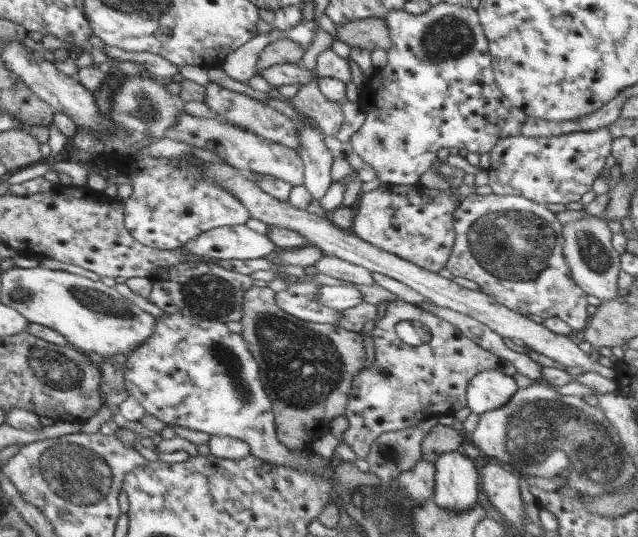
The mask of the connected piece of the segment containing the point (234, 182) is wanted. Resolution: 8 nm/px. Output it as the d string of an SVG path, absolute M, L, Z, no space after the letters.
M203 161L201 165L205 170L205 175L209 179L228 189L234 196L240 199L240 202L246 207L246 210L248 210L253 219L265 222L268 225L281 226L296 231L305 237L310 244L320 248L325 255L334 256L335 258L362 266L370 270L373 274L378 272L379 274L384 274L384 276L394 278L394 280L398 280L398 282L402 282L402 284L406 284L409 288L422 294L430 303L460 312L461 314L466 314L488 326L488 329L496 332L499 337L522 340L528 349L544 354L544 356L548 356L548 358L552 358L552 360L556 360L556 362L560 362L560 364L566 367L580 366L586 372L594 371L613 381L618 377L616 368L608 368L598 361L592 360L590 355L586 354L569 336L554 334L554 332L550 332L542 324L536 324L536 322L529 320L527 317L520 316L520 314L506 309L506 306L498 304L498 302L492 300L490 296L482 294L482 292L462 288L462 286L458 286L456 282L453 282L452 279L448 280L438 273L429 272L415 266L412 262L394 256L392 253L384 252L384 250L376 248L373 244L358 238L358 236L349 230L340 229L332 220L326 219L326 217L320 217L307 210L296 208L288 201L281 201L270 196L250 177L247 177L245 172L241 172L233 166L226 165L226 163L219 164L206 161Z

